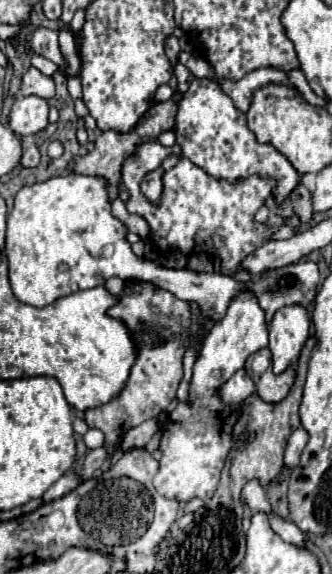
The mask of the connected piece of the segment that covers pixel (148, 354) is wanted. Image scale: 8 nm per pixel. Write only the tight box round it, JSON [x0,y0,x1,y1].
[84,282,190,454]

